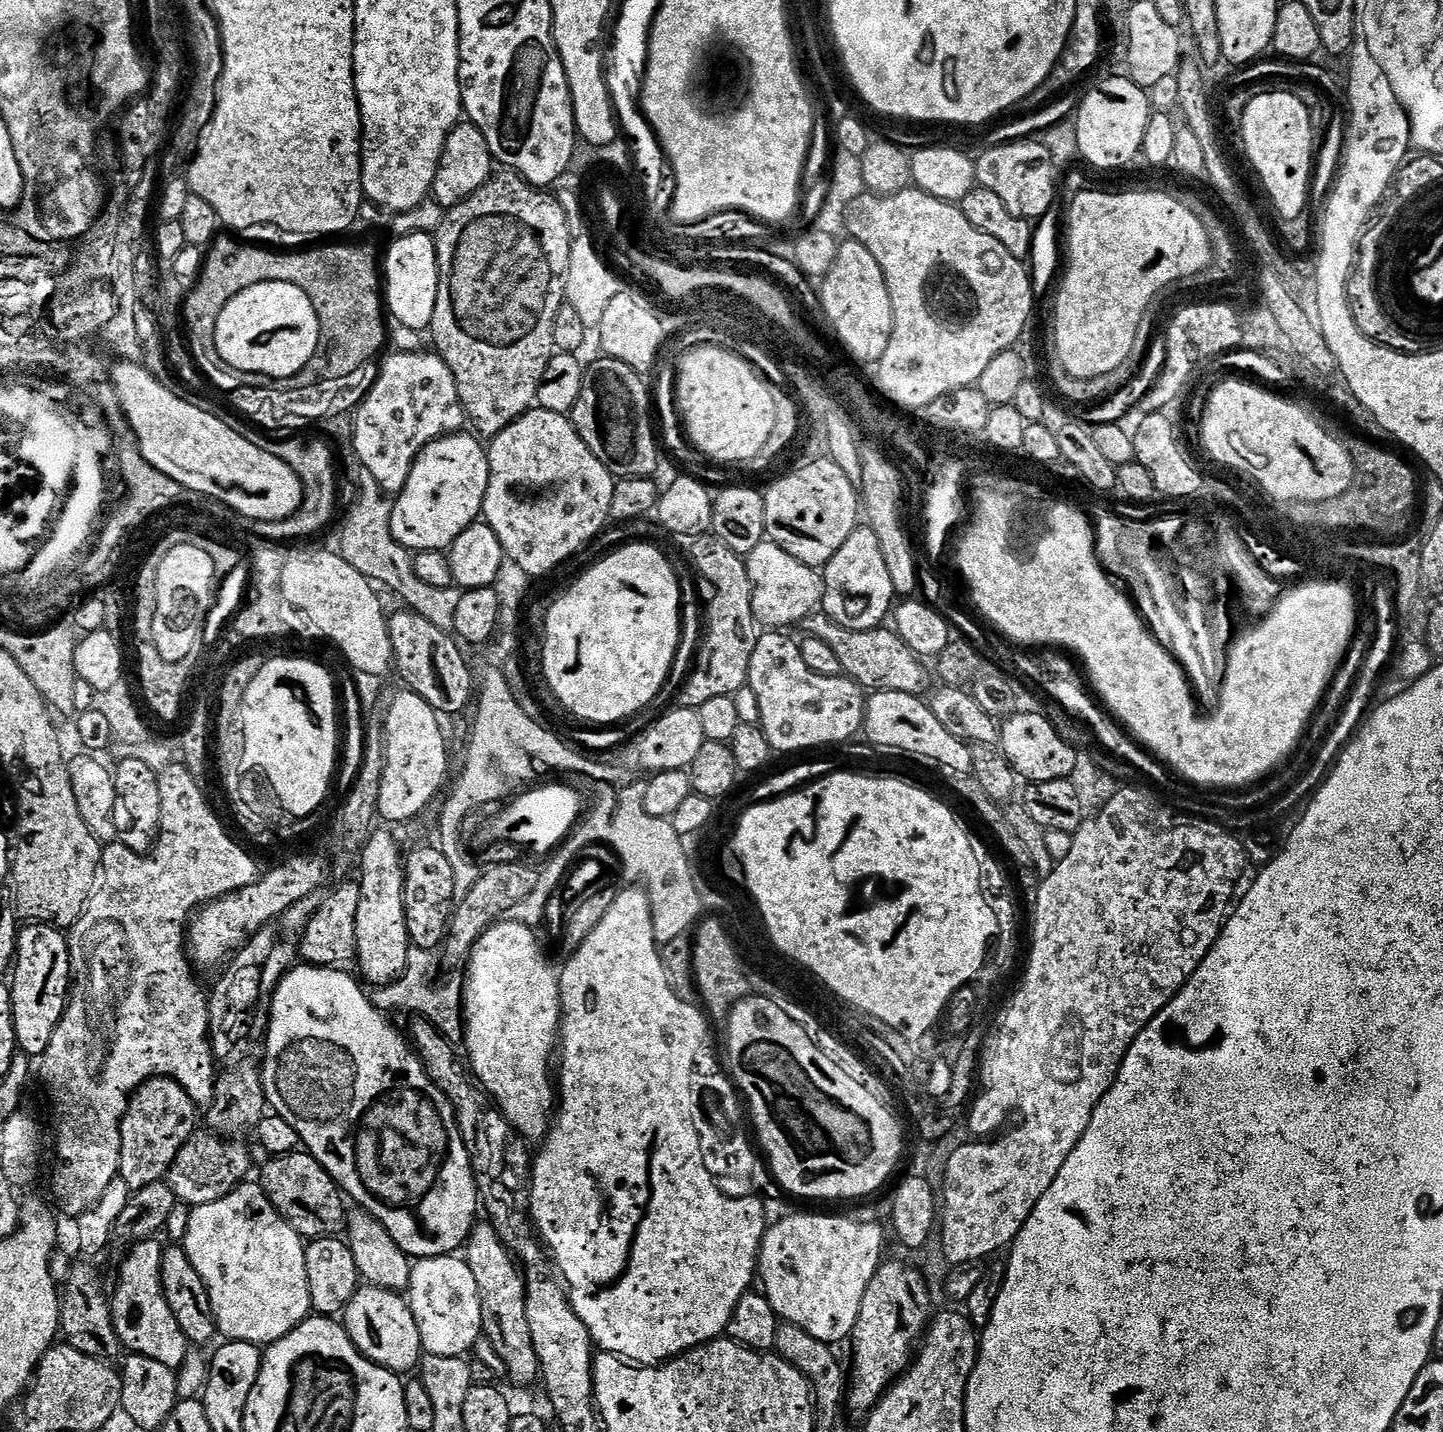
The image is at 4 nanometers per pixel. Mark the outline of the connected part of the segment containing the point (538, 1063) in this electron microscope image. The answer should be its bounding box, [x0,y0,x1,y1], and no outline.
[462,918,562,1142]

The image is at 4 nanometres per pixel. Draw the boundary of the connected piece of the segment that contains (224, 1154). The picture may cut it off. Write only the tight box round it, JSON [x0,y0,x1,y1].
[166,1134,252,1208]

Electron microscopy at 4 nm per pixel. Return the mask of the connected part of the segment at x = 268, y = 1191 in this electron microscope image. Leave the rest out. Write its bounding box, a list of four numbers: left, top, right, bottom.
[258,1150,346,1241]

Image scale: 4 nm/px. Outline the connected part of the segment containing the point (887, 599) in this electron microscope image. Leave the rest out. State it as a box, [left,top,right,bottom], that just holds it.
[822,526,897,632]

